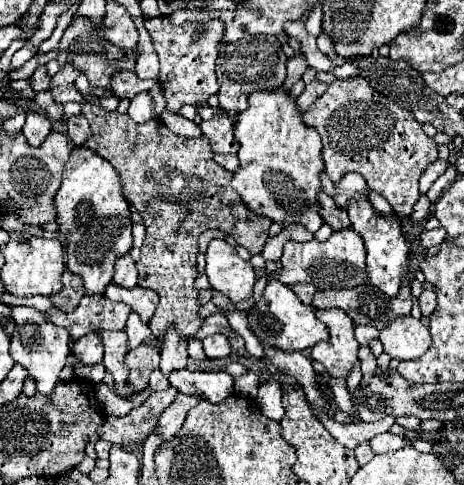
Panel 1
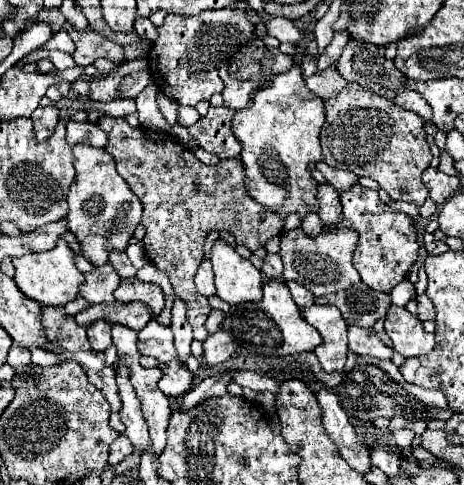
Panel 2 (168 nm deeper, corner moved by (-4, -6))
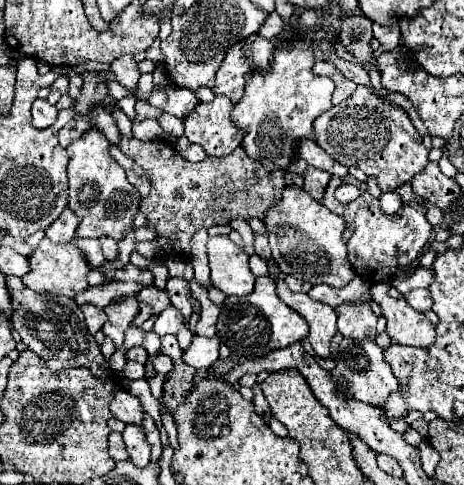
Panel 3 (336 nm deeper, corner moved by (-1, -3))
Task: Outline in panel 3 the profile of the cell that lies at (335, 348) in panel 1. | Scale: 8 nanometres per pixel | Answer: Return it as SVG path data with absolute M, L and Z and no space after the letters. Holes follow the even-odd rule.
M278 280L276 284L278 284L276 292L278 292L280 300L284 304L288 304L292 310L296 310L308 322L308 326L310 326L308 342L312 344L314 352L320 358L328 358L330 356L330 340L336 334L336 312L334 312L334 308L312 300L304 292L292 294L288 290L288 286L284 284L284 280Z

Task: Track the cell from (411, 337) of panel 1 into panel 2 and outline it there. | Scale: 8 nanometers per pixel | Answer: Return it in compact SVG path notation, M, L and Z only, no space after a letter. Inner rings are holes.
M391 305L385 319L385 331L393 341L393 349L403 357L427 355L435 347L435 335L427 333L421 321L405 307Z

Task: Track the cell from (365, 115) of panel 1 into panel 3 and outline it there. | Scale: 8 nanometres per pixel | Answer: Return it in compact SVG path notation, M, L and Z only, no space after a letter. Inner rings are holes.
M358 86L348 100L332 106L314 120L314 132L320 148L324 148L342 166L360 168L366 176L378 182L382 192L396 190L410 182L412 176L422 172L428 164L428 150L408 114L400 106L376 96L368 86Z

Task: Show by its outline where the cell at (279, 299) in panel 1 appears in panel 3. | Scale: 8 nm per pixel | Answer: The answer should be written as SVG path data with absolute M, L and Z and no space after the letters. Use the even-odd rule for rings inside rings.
M260 276L250 296L228 296L218 318L218 338L238 356L264 356L272 350L286 348L308 336L308 324L276 294L276 282L270 276Z

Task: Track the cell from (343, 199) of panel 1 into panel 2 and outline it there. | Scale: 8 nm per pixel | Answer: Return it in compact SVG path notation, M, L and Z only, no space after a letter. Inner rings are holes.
M325 161L317 163L317 171L321 171L323 177L325 177L329 183L333 183L333 187L335 187L337 191L349 191L349 187L355 185L357 179L359 179L355 173L351 173L351 171L341 171L341 169L335 169L335 167L329 167Z

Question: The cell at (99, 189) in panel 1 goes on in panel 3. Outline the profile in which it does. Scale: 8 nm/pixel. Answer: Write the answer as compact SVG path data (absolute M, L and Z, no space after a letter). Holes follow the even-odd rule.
M92 128L86 136L74 140L66 150L70 154L68 162L68 180L70 180L70 196L68 208L80 216L80 224L76 228L76 238L102 238L110 236L114 240L122 240L134 226L132 220L140 206L140 194L136 186L126 180L122 166L110 156L108 140L98 130Z

